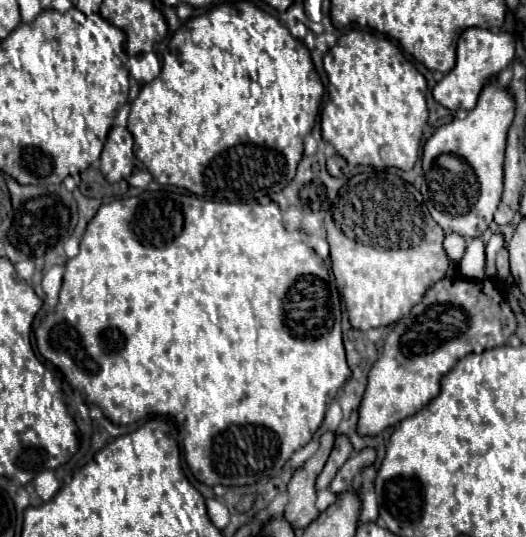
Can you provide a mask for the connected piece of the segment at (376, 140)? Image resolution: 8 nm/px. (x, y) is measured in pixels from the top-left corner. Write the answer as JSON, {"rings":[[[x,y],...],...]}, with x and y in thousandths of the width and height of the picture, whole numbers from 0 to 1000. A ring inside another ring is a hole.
{"rings":[[[665,58],[658,65],[650,65],[643,73],[643,80],[616,104],[614,123],[620,136],[624,136],[625,155],[622,169],[625,184],[614,197],[612,214],[608,214],[608,225],[612,225],[612,259],[624,263],[624,266],[631,266],[635,277],[639,277],[639,285],[650,289],[669,307],[707,307],[715,317],[753,311],[768,315],[768,318],[779,318],[787,311],[791,296],[795,296],[795,277],[798,277],[798,259],[802,259],[802,236],[814,225],[814,199],[810,199],[810,181],[806,181],[806,173],[810,173],[810,147],[795,136],[795,128],[764,102],[764,95],[745,76],[722,73],[711,61],[703,61],[703,58]]]}

